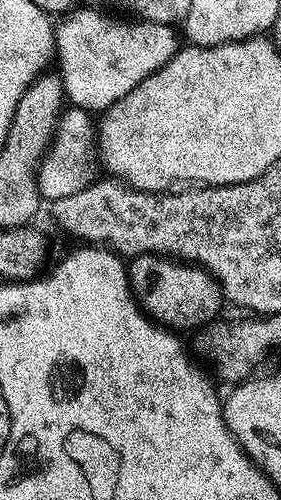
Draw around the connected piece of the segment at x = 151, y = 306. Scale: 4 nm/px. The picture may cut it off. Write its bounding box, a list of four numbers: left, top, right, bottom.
[127,254,225,331]

